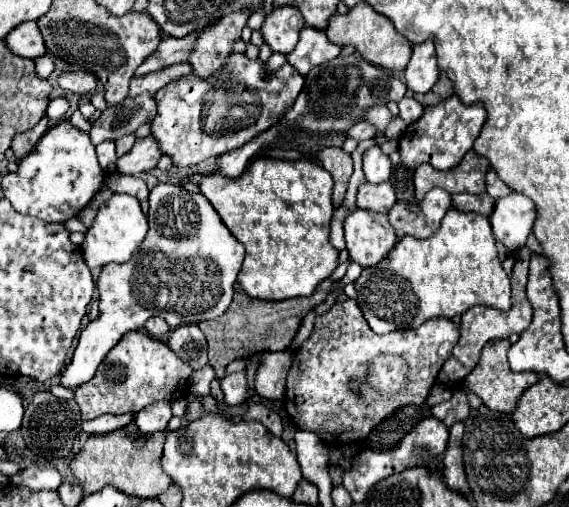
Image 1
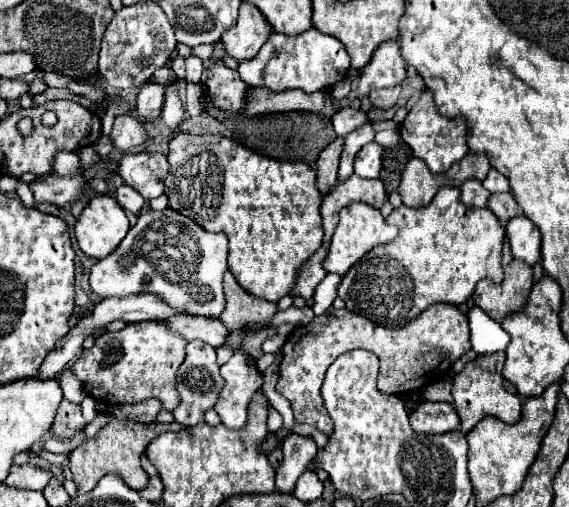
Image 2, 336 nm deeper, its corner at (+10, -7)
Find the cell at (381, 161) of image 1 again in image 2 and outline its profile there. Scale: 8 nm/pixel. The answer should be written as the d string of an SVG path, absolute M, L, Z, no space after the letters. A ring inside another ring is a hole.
M376 143L364 145L354 159L354 173L364 179L376 179L382 169L382 155L384 149L380 145Z

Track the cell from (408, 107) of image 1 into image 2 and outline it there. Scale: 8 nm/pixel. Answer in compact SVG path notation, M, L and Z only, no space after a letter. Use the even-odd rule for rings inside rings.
M352 107L340 109L332 119L334 119L332 125L334 125L334 131L336 131L338 137L346 137L346 133L350 133L354 129L360 129L362 125L370 123L370 117L364 111L352 109Z

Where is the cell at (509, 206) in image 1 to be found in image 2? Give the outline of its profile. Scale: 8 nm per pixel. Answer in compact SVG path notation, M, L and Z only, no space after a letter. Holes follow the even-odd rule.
M526 215L512 217L506 223L506 239L510 243L514 259L528 265L540 261L540 231Z

